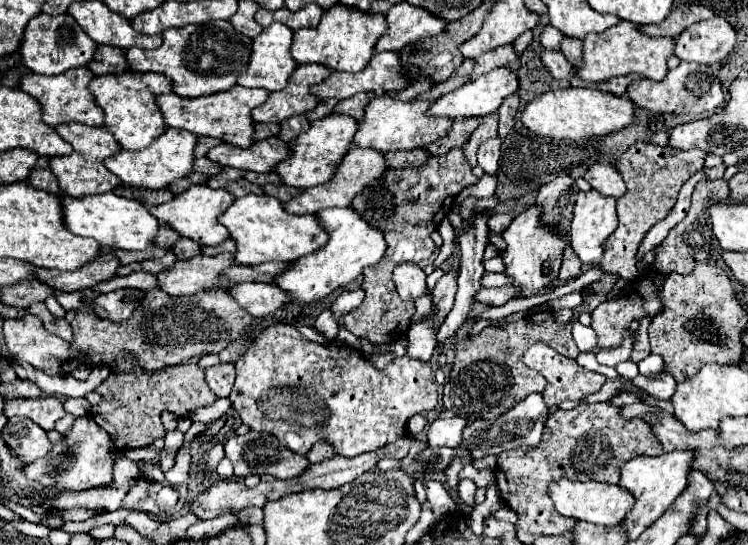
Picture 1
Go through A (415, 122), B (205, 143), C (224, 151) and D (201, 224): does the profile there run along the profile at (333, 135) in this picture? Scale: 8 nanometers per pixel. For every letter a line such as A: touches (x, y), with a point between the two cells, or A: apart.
A: touches (354, 133)
B: apart
C: touches (283, 158)
D: apart

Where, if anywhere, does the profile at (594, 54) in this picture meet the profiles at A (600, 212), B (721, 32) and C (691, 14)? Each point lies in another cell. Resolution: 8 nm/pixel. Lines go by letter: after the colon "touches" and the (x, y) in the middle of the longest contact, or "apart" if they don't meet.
A: apart
B: touches (673, 45)
C: touches (654, 36)

